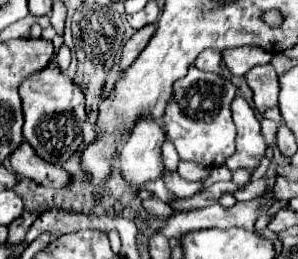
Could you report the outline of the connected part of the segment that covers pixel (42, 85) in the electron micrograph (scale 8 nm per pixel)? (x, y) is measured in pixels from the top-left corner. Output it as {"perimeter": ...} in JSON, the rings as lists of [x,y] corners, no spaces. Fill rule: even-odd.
{"perimeter":[[[44,67],[20,83],[20,99],[24,109],[24,137],[36,153],[50,163],[64,163],[82,143],[82,123],[86,121],[84,93],[60,67]]]}

